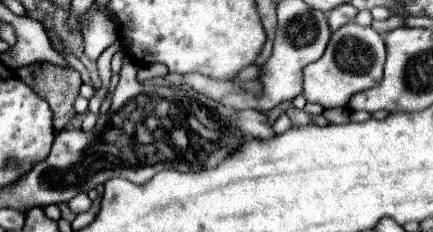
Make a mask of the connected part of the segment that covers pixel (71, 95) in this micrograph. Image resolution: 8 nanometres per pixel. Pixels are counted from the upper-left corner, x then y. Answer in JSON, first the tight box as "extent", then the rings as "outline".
{"extent":[17,62,81,130],"outline":[[[39,62],[23,66],[17,76],[43,100],[49,102],[53,110],[55,130],[63,130],[75,118],[75,100],[79,96],[81,76],[75,70],[67,70],[49,62]]]}

